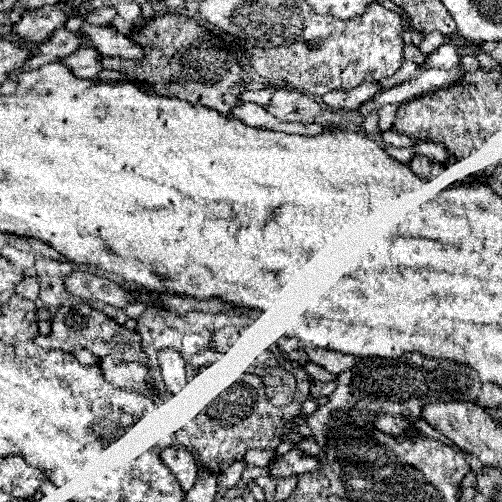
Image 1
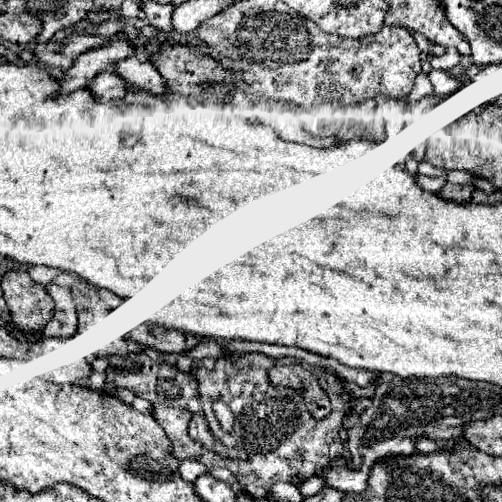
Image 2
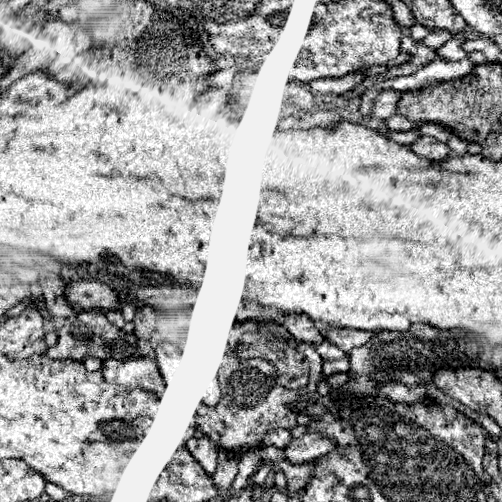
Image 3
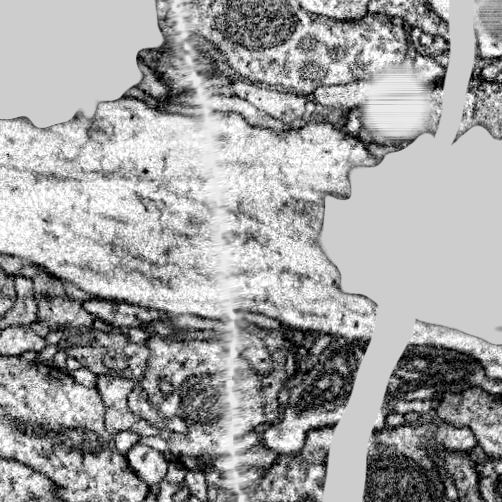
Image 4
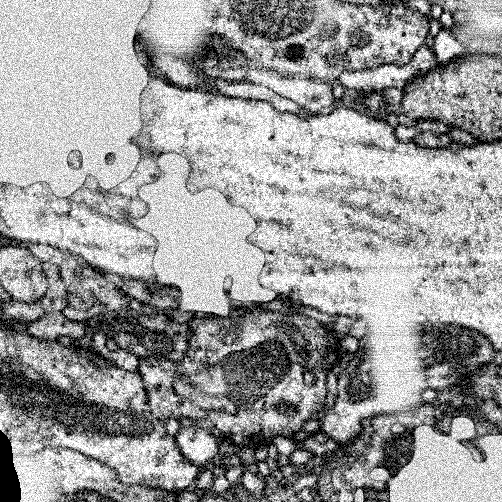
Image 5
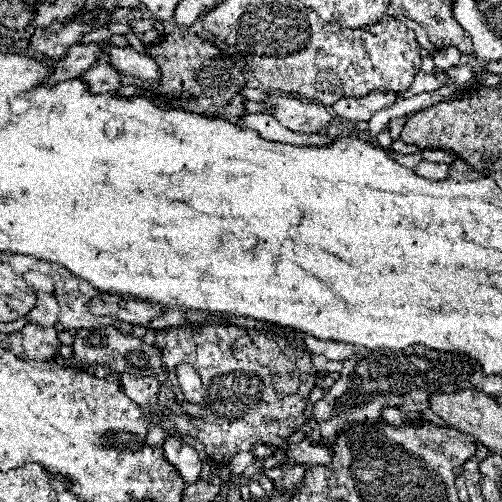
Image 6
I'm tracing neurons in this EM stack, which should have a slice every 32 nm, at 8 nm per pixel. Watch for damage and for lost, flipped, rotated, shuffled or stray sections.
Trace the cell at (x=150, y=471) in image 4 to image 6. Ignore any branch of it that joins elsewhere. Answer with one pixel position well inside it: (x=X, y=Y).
(x=184, y=458)

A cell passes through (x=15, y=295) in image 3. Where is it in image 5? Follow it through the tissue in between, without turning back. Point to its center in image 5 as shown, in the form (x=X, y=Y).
(x=23, y=275)

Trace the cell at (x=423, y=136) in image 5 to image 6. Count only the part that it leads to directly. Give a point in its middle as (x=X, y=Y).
(x=430, y=171)

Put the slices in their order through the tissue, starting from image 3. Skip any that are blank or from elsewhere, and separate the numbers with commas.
3, 1, 6, 2, 4, 5

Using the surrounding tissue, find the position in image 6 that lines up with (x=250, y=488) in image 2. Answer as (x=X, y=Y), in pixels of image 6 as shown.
(x=215, y=456)

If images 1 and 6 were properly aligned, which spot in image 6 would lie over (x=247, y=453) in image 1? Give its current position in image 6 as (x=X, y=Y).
(x=251, y=445)

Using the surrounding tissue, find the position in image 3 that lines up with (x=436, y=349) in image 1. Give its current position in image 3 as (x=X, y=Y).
(x=444, y=320)

